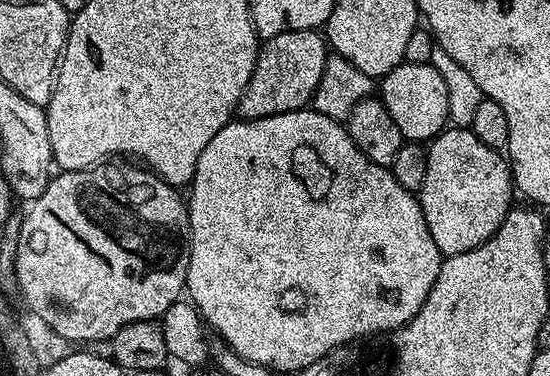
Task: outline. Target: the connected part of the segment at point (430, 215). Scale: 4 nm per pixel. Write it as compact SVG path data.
M449 126L426 150L426 181L422 181L418 198L430 237L434 237L441 256L466 253L489 239L513 206L512 168L501 152L482 145L467 127Z

